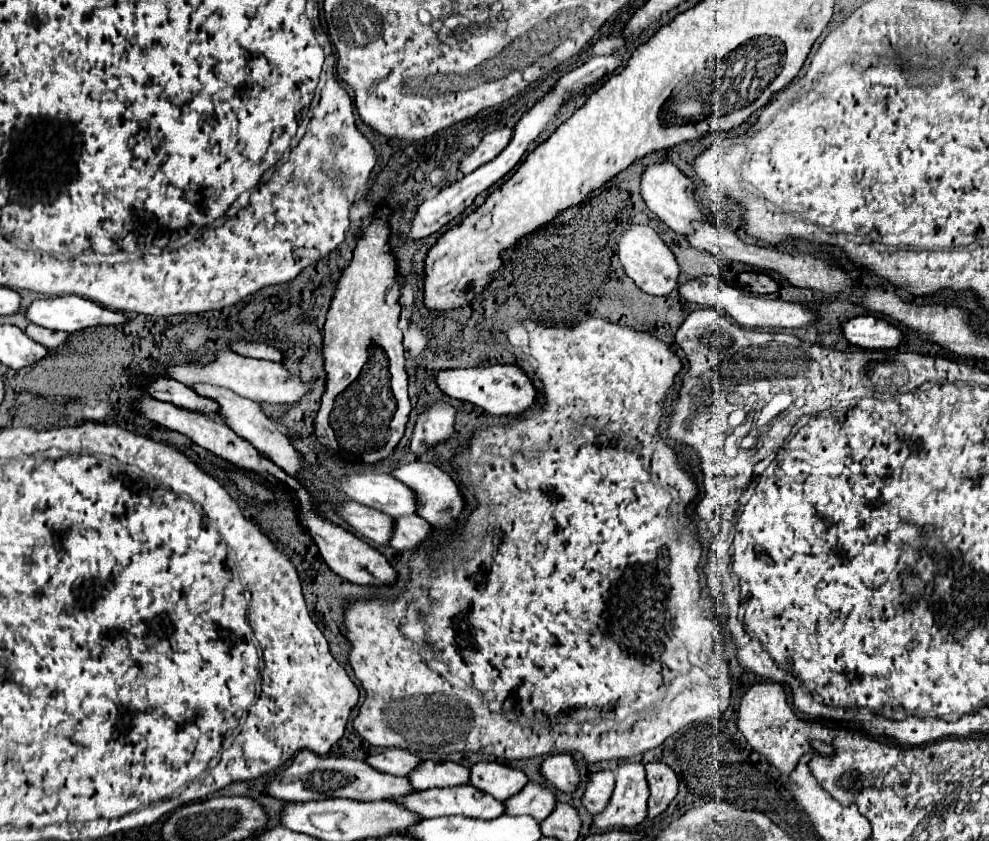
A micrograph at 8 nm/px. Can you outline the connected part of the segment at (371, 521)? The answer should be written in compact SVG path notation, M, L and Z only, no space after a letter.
M337 502L335 508L343 516L343 520L349 522L361 536L371 538L377 544L391 542L395 530L395 518L357 502Z

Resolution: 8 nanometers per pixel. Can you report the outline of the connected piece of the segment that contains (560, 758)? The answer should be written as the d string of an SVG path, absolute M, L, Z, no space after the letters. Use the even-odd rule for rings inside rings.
M571 754L549 756L541 766L541 774L561 792L575 792L581 784L581 774Z

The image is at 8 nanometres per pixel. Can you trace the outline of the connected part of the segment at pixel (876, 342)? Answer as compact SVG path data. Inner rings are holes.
M857 316L843 324L845 338L851 344L869 350L891 350L905 342L905 334L885 318L877 316Z

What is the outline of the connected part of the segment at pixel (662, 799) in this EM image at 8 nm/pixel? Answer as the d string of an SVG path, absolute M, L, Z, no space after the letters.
M649 762L649 764L645 764L645 768L647 768L647 782L651 788L647 818L655 818L661 812L665 812L669 802L675 798L679 780L677 780L677 774L667 764Z

